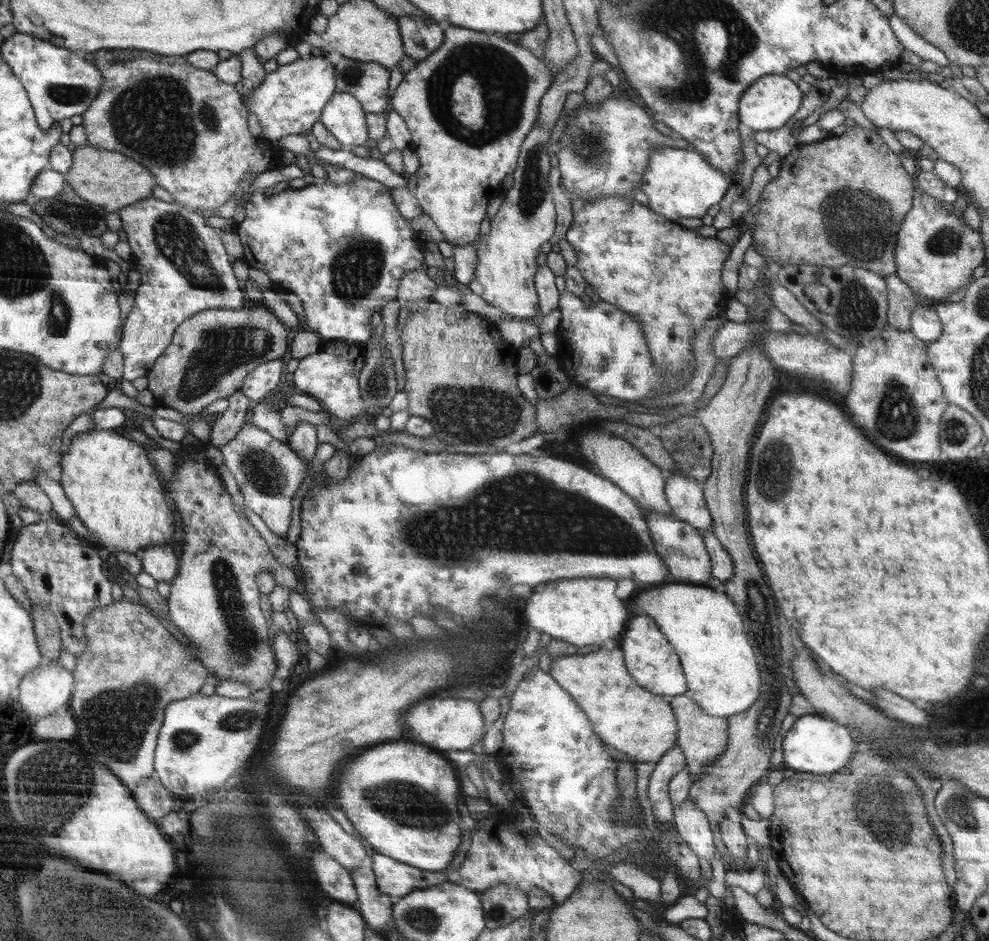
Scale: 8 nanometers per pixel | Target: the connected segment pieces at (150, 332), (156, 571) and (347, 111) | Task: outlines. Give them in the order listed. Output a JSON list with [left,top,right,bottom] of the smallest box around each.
[[118,196,244,380],[137,546,178,582],[318,90,368,151]]

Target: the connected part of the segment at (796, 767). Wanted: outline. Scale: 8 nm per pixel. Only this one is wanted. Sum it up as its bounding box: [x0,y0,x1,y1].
[782,716,856,776]

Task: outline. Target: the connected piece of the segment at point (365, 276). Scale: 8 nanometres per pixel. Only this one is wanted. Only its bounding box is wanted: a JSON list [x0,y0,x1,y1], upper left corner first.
[236,175,424,344]

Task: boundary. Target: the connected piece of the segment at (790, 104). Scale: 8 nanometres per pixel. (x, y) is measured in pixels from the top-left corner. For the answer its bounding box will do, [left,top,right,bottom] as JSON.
[739,75,804,131]

